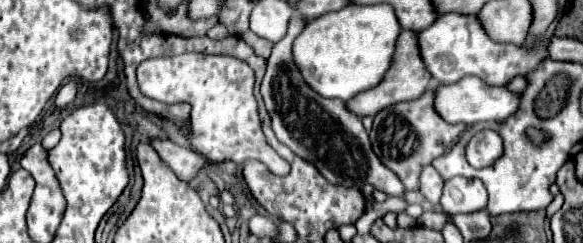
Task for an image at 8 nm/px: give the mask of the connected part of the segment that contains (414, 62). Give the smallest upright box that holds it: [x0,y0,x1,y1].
[347,30,431,118]

